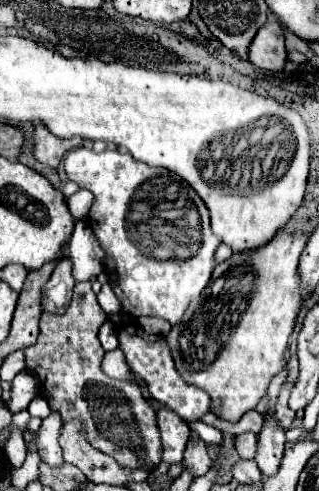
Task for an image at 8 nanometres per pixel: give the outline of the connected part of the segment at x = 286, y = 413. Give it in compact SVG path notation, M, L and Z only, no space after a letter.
M283 388L281 396L279 396L279 404L277 404L277 420L281 422L281 426L283 426L285 430L291 428L291 424L293 424L293 420L295 420L295 412L287 406L289 392L291 392L291 388Z

